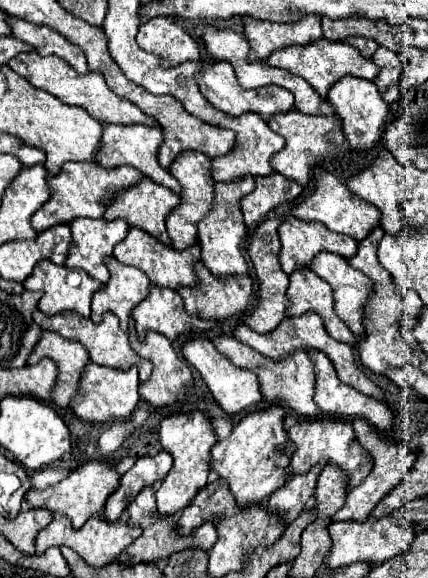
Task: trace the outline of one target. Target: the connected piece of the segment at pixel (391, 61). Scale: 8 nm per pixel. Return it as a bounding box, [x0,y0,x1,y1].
[373,48,403,102]

